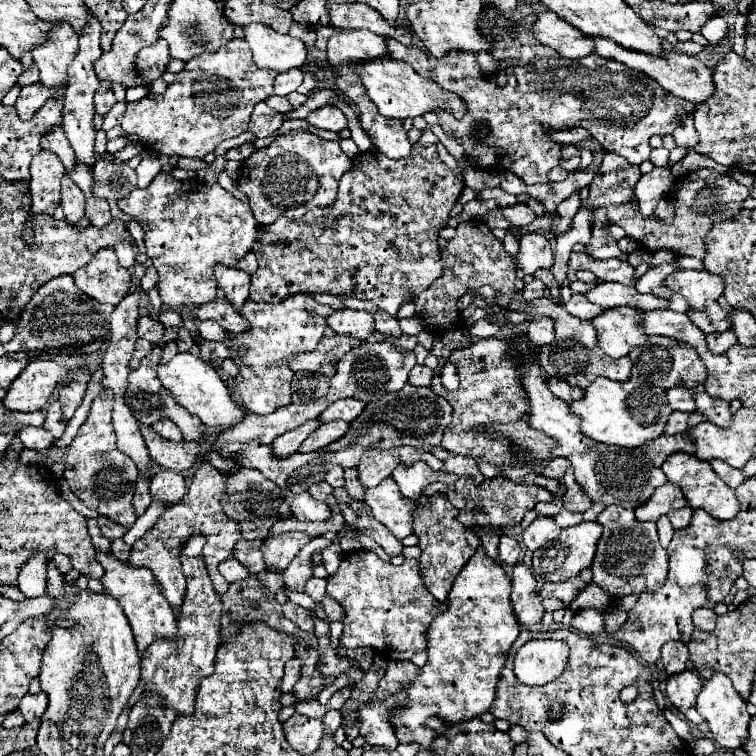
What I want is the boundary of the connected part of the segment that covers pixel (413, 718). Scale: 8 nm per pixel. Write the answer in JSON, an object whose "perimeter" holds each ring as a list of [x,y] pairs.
{"perimeter":[[[480,549],[470,557],[454,579],[448,593],[448,609],[442,611],[428,629],[428,661],[414,681],[402,685],[406,699],[394,713],[394,731],[400,743],[430,747],[436,733],[424,725],[428,717],[442,717],[448,725],[476,717],[494,701],[496,683],[504,669],[508,651],[520,635],[520,625],[510,605],[512,583],[498,561]]]}

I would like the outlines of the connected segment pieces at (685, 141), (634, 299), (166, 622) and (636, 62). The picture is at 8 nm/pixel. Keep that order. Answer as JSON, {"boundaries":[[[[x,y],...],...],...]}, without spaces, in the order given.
{"boundaries":[[[[692,115],[682,119],[682,123],[674,129],[672,137],[674,137],[674,141],[676,141],[676,147],[694,149],[694,145],[698,145],[698,133],[696,133],[696,129],[694,129],[694,119],[692,119]]],[[[600,283],[598,287],[590,289],[586,293],[588,301],[600,305],[602,309],[614,309],[614,307],[638,307],[642,311],[652,309],[668,309],[668,299],[654,297],[654,295],[642,295],[636,291],[636,287],[618,285],[618,283]]],[[[96,549],[96,561],[100,561],[100,565],[104,567],[104,577],[100,579],[100,583],[104,585],[104,593],[112,595],[124,609],[130,627],[134,631],[136,637],[136,645],[138,651],[144,653],[146,647],[156,641],[156,637],[166,637],[166,639],[176,639],[176,615],[170,609],[170,603],[166,601],[162,587],[158,587],[156,577],[144,569],[144,567],[134,567],[130,563],[124,563],[120,559],[116,559],[116,555],[112,553],[112,549],[102,551]]],[[[594,37],[594,45],[596,45],[596,53],[600,57],[606,59],[616,59],[636,71],[646,73],[648,77],[652,77],[654,81],[658,81],[666,91],[670,91],[676,97],[682,97],[694,105],[706,101],[706,97],[714,95],[714,79],[712,79],[712,69],[706,67],[702,61],[698,61],[692,55],[686,53],[678,53],[678,51],[666,51],[666,57],[654,57],[654,55],[646,55],[646,53],[636,53],[630,49],[624,49],[620,45],[614,45],[614,41],[606,39],[606,37]]]]}

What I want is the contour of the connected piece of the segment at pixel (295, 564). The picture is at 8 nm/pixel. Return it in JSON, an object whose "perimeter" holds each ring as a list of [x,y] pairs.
{"perimeter":[[[323,536],[315,537],[306,544],[283,572],[285,585],[292,590],[304,592],[306,582],[313,575],[313,567],[310,562],[312,555],[323,551],[331,544],[332,542]]]}

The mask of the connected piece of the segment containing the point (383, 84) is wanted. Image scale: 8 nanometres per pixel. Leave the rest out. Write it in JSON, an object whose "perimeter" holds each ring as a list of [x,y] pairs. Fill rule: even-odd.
{"perimeter":[[[374,59],[366,63],[350,63],[350,69],[360,71],[360,81],[366,87],[366,93],[378,107],[378,111],[386,117],[394,119],[408,119],[408,117],[420,117],[428,111],[448,111],[456,119],[460,119],[466,113],[466,103],[446,89],[442,89],[436,81],[420,77],[408,63],[396,61],[396,59]]]}

